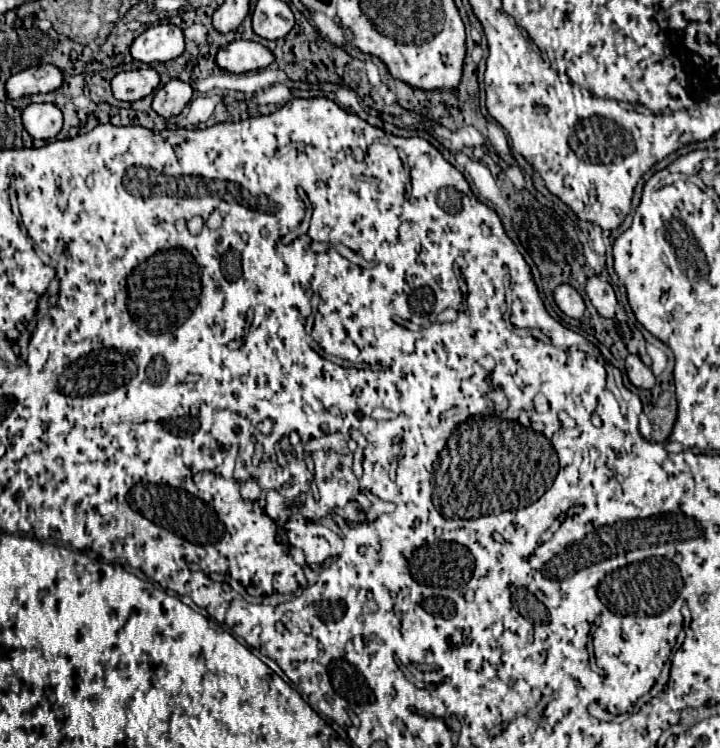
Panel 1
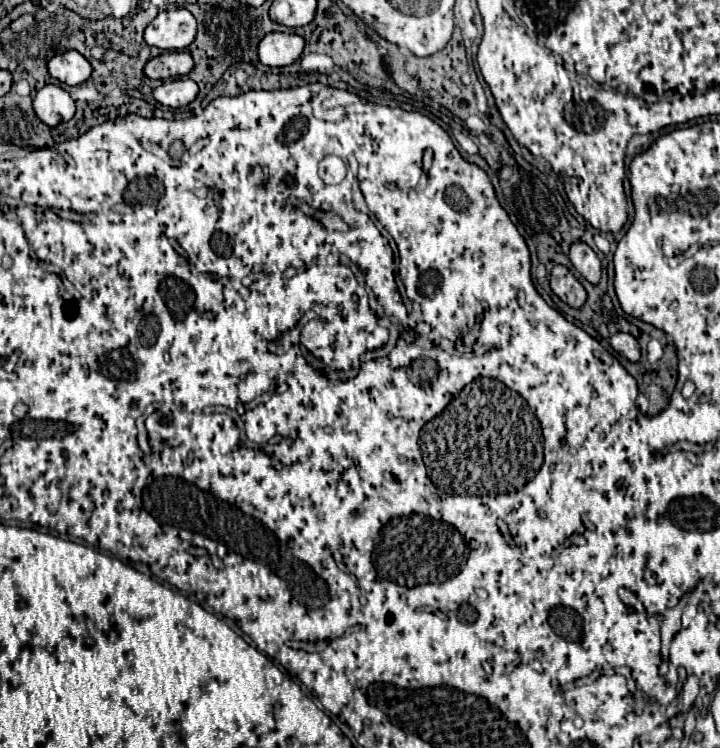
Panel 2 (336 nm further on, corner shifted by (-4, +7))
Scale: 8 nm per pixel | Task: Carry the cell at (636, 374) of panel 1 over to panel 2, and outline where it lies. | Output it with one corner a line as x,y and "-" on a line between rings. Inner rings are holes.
623,332
613,334
611,336
611,346
613,346
615,352
619,352
621,356
625,356
631,362
639,362
639,358
641,358
639,344
631,334
623,334

